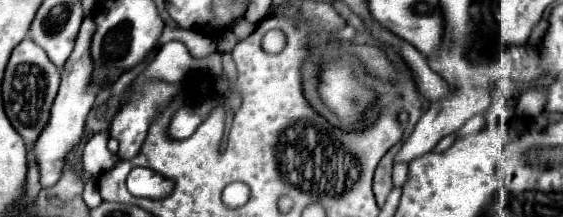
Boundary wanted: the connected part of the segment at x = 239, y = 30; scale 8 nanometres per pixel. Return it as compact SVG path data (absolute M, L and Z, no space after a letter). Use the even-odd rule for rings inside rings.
M243 19L233 28L233 32L241 41L251 35L255 28L256 24L250 23L246 19Z

